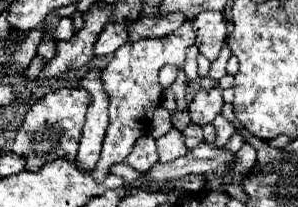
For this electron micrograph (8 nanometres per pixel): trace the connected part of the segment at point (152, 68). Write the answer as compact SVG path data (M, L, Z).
M185 21L177 31L173 31L167 37L161 39L139 39L137 43L125 43L115 51L113 61L103 71L105 91L109 95L109 127L103 141L101 159L97 161L99 175L107 175L109 167L113 163L121 163L133 149L135 141L143 131L147 129L147 123L155 111L155 107L161 105L161 93L163 87L159 83L159 69L163 65L176 65L183 68L185 65L185 49L195 43L195 35L191 29L191 23Z

